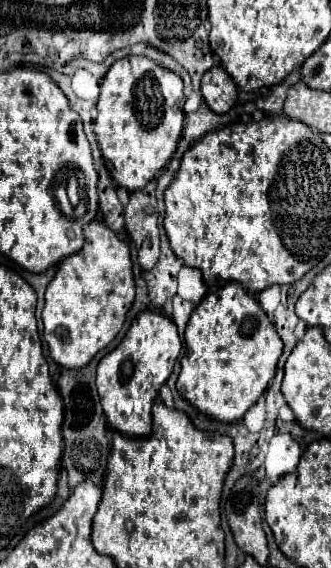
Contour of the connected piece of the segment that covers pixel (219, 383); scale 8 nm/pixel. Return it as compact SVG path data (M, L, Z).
M226 283L222 289L208 293L200 305L190 315L190 321L184 331L186 353L180 361L182 369L178 375L178 393L202 413L218 419L218 421L240 421L244 413L258 401L258 397L266 391L270 379L274 377L276 363L282 355L282 339L274 331L274 325L262 311L256 299L252 299L240 283Z

